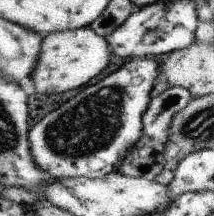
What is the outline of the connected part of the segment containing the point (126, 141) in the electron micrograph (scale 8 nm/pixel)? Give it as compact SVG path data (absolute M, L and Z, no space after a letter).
M135 57L123 63L116 71L109 74L96 84L87 86L85 90L79 92L67 102L61 104L59 108L49 112L28 132L29 146L35 166L39 170L51 174L51 178L75 178L83 176L85 178L103 178L107 174L118 171L123 158L135 150L135 145L139 138L143 136L142 116L151 97L151 90L156 85L158 79L159 63L156 60L146 57Z

